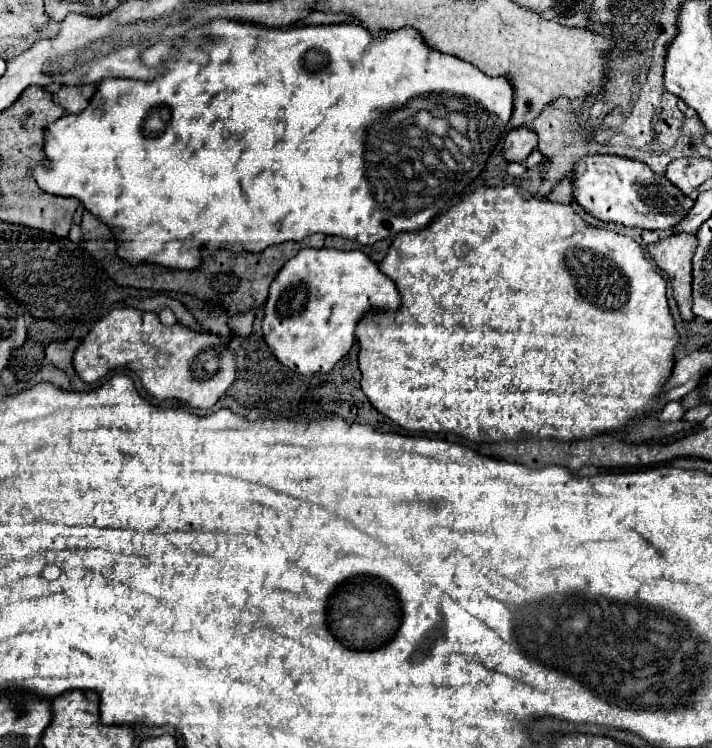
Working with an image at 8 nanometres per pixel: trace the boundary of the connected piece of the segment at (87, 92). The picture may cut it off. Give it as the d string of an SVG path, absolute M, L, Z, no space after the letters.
M66 85L58 93L54 93L54 103L64 107L66 113L80 113L88 107L92 95L96 93L98 85Z

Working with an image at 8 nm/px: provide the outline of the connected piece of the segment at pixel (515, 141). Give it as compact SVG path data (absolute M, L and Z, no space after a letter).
M518 127L506 135L502 153L506 161L524 161L536 147L538 147L536 133L532 133L532 129L528 127Z

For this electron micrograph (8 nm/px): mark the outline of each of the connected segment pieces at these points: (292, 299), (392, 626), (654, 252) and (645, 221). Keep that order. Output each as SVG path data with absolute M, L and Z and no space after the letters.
M300 249L276 275L270 285L270 295L264 309L262 333L266 345L276 359L292 371L302 375L328 373L342 357L346 357L354 345L356 325L362 317L376 311L398 311L400 293L396 285L380 271L380 267L362 251L338 251L338 249Z
M356 577L342 587L330 599L330 631L346 647L352 649L376 649L384 645L400 625L400 605L394 591L378 579Z
M674 233L652 245L648 253L656 265L670 277L674 297L678 301L684 321L694 319L692 313L692 253L696 251L696 235L692 233Z
M592 155L576 163L574 197L588 213L592 213L600 221L654 231L672 229L672 225L678 225L694 205L688 195L674 187L666 177L654 175L648 165L610 155Z

